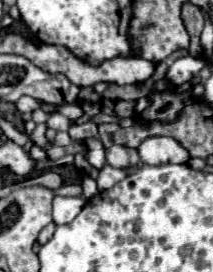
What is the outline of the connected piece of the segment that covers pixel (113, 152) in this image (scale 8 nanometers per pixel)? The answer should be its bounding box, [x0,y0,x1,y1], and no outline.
[105,146,139,168]

